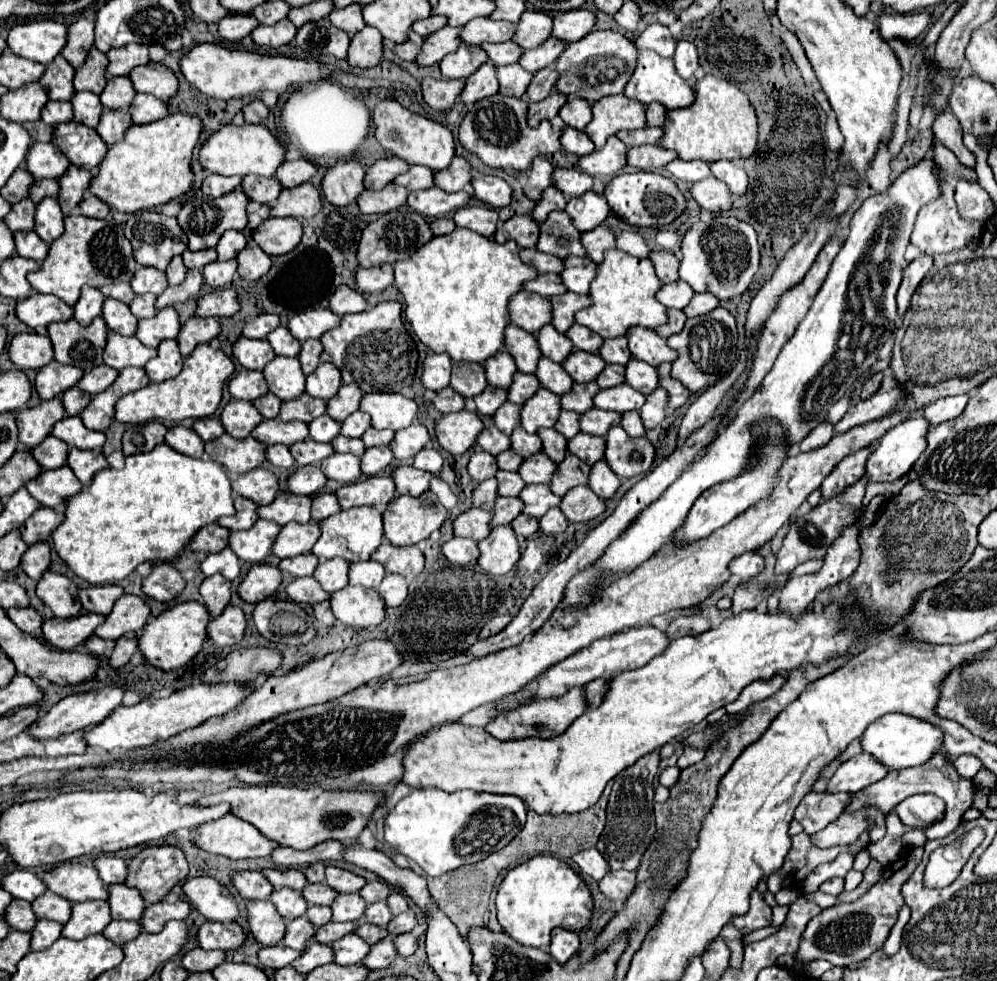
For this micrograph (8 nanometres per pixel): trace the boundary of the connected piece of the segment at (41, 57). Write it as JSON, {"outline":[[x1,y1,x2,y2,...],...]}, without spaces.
{"outline":[[53,20,15,24,7,36,7,46,13,54,41,64,49,64,61,52,65,42,67,28]]}

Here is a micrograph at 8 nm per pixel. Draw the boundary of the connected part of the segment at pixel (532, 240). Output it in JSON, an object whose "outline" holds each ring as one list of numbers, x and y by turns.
{"outline":[[513,216,499,226,493,240,497,244,505,244,507,240,515,240,519,248,535,248,539,238,539,224,531,216]]}

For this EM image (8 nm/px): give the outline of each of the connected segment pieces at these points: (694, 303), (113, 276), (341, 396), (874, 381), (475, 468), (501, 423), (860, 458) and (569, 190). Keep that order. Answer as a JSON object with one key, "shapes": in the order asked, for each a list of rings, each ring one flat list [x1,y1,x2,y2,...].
{"shapes":[[[703,292,703,294,695,294,683,312,687,318,693,318,693,316,701,316,701,314,711,312,713,308,717,308,717,304,719,304,719,300,713,294]],[[65,216,65,232,49,244,49,254,41,262,41,268,37,272,29,272,27,280,33,290,53,294,65,304,73,306,83,284,101,288,105,284,129,282,135,270,137,262,131,256,131,244,123,234,121,224,87,216]],[[343,384,339,388,339,392,327,402,327,414,337,420,343,422,349,414,353,414,359,408,359,400,361,400,361,390,355,384]],[[873,374,867,378,865,386,863,386,863,392,861,392,861,398,865,400,867,396,873,396,873,392,877,390,877,386,881,386,881,380,883,380,883,374]],[[477,450,477,452,471,454,469,464,467,464,467,470,469,470,469,476,471,476,475,482,483,482,483,480,487,480,487,478,493,478,495,472,497,472,495,456]],[[505,402,505,404,493,414,495,426,509,436,511,430,519,424,519,410,521,410,519,404,509,404,509,402]],[[871,446,857,450,855,454,843,458,833,472,823,480,821,490,823,490,823,500,825,498,833,498,835,494,839,494,845,486,857,482,861,476,865,476,865,460,869,460,869,452,873,452]],[[555,168,553,172,553,186,557,186,565,198,581,196,583,192,591,190,591,184,593,184,591,176,573,168]]]}

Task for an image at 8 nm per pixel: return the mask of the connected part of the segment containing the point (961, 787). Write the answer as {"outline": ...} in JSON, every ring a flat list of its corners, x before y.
{"outline":[[937,752,929,762,917,766,917,768,905,768,905,770,891,770,883,780,863,788,861,792,853,792,851,796,851,804,849,808,845,808,845,812,857,812,861,808,875,808,881,814,889,816,893,812,893,808,905,800,907,796,913,794,935,794,939,798,945,800,947,808,949,808,949,828,945,830,947,834,951,834,957,828,957,822,961,820,961,816,973,806,973,798,975,798,975,782,971,778,963,778,957,774,953,762,949,762,949,756,945,752]]}

